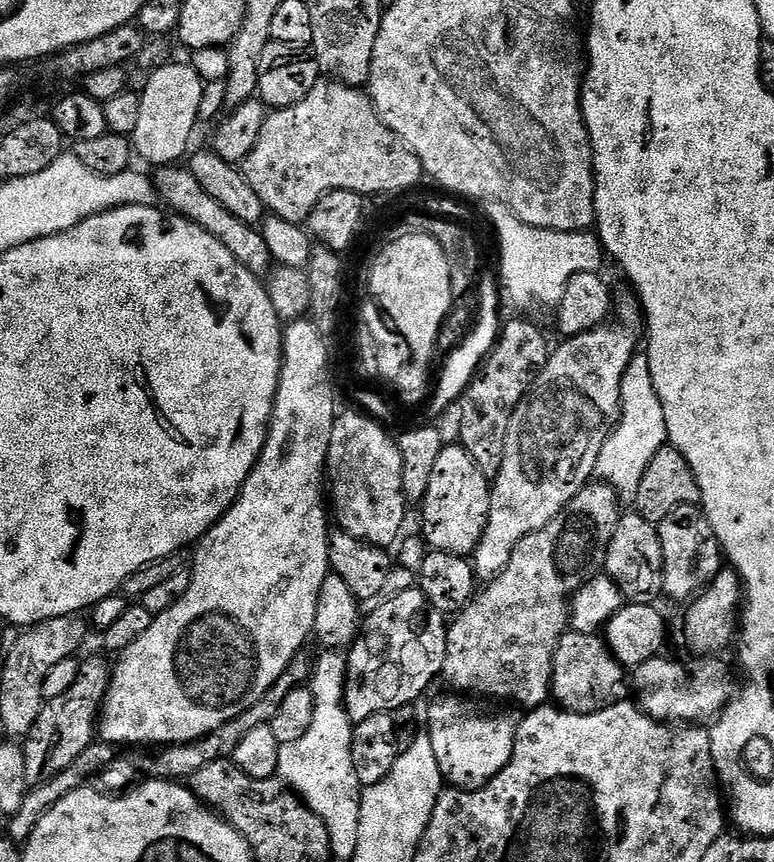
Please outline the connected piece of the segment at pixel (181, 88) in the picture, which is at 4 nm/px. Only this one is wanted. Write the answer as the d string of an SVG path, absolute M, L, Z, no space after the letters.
M184 62L184 64L166 64L162 67L160 67L148 80L144 90L140 92L140 101L142 102L141 105L141 117L138 118L137 123L137 129L135 131L134 136L132 137L133 141L133 149L135 150L135 153L137 154L137 157L140 159L140 157L150 163L154 164L153 167L156 168L165 168L172 165L175 165L176 163L180 162L180 158L185 154L189 144L190 140L192 138L192 134L194 132L194 128L198 126L199 123L199 117L200 117L200 108L201 108L201 100L202 100L202 94L204 93L204 81L201 79L201 77L197 74L196 71L192 68L192 66L189 63Z

